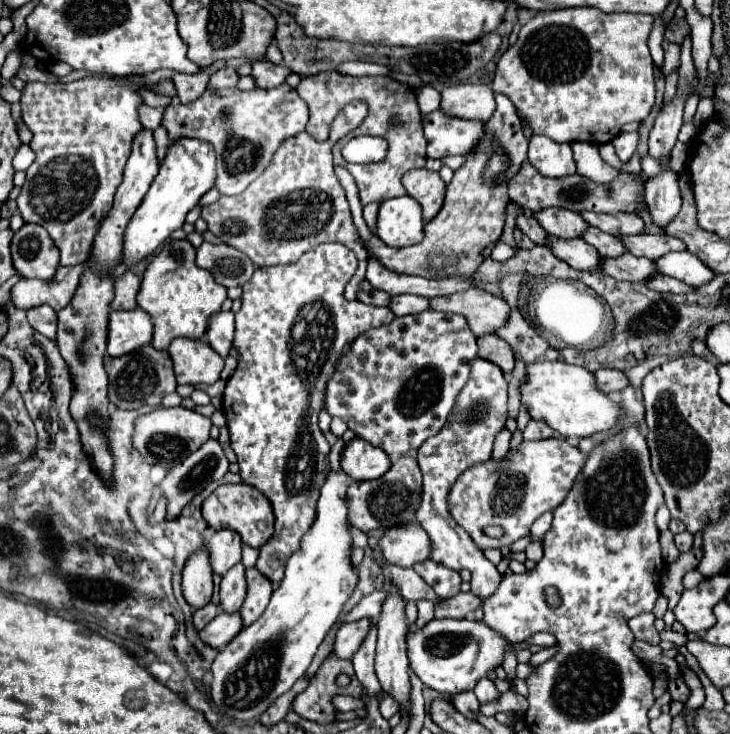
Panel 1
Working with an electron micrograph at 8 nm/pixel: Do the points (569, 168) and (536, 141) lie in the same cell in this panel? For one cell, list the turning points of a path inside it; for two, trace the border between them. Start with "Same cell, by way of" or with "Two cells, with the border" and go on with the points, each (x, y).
Same cell, by way of (562, 163), (547, 144)

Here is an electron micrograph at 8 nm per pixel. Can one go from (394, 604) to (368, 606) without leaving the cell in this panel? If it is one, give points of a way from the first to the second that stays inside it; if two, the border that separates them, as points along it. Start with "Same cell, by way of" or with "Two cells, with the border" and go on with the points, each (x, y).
Two cells, with the border (375, 624), (377, 619), (379, 619), (379, 615), (381, 615), (383, 601), (389, 595), (387, 588)

